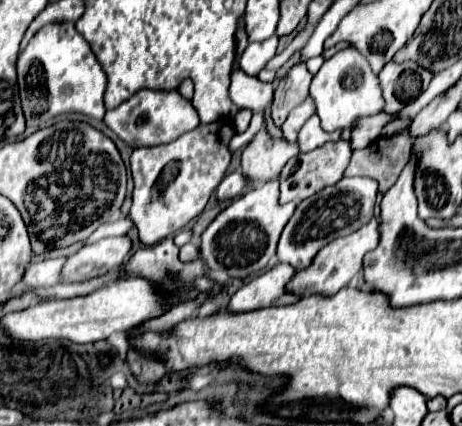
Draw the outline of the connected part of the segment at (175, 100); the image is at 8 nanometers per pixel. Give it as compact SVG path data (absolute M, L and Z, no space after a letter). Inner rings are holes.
M141 90L139 94L135 94L135 98L129 98L127 102L123 102L113 110L107 110L103 122L111 130L115 130L115 134L123 138L127 144L155 146L173 142L181 134L191 132L199 125L200 119L198 114L195 114L193 104L175 90L171 94L155 94L155 90Z

